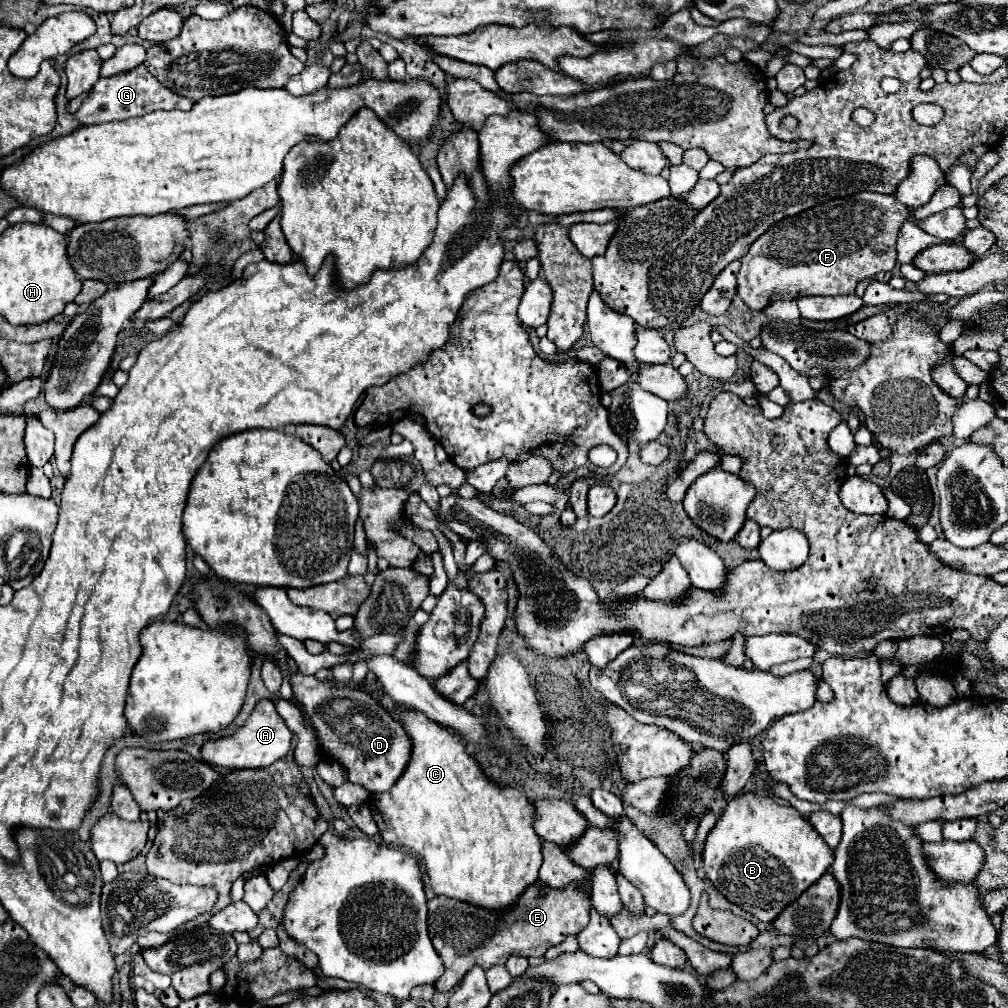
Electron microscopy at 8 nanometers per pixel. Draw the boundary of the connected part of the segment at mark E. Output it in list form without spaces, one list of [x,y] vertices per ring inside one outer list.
[[[540,881],[532,883],[530,887],[524,889],[524,893],[518,897],[518,901],[500,911],[490,911],[466,901],[456,901],[450,897],[434,897],[428,901],[428,933],[432,939],[432,945],[436,947],[442,963],[444,963],[444,973],[438,977],[434,983],[438,993],[448,993],[452,991],[464,975],[474,967],[490,969],[492,965],[504,965],[508,957],[512,955],[522,955],[522,957],[544,957],[548,947],[560,945],[568,935],[578,935],[584,925],[588,925],[588,909],[590,909],[590,897],[580,891],[580,885],[568,885],[568,889],[554,889],[548,887]]]

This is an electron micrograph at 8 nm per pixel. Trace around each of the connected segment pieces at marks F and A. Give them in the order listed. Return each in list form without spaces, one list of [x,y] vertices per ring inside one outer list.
[[[860,191],[850,197],[832,199],[816,205],[800,215],[786,217],[778,225],[772,225],[762,237],[758,237],[748,255],[740,259],[738,295],[750,309],[764,309],[778,299],[800,299],[806,295],[850,295],[856,291],[860,279],[876,275],[880,271],[892,271],[896,265],[896,239],[904,221],[912,217],[912,209],[902,205],[894,195],[882,195],[874,191]]]
[[[260,699],[248,717],[248,721],[230,737],[210,739],[202,747],[202,759],[210,765],[218,767],[230,767],[230,769],[260,769],[268,767],[280,757],[284,757],[290,751],[292,733],[286,727],[284,719],[276,713],[272,699]]]

